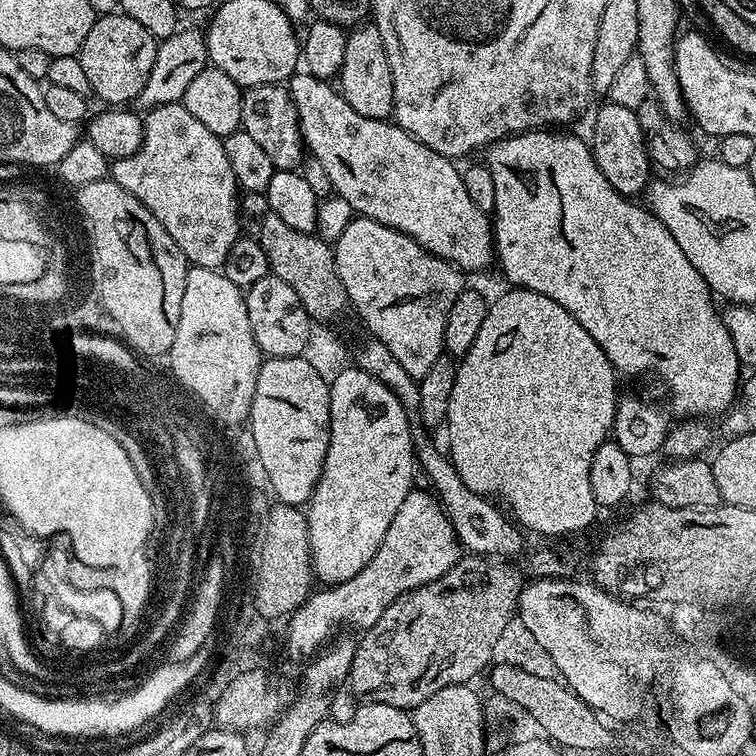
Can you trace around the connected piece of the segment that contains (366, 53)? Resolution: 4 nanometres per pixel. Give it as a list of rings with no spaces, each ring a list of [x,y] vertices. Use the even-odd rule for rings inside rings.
[[[361,22],[346,35],[346,50],[342,53],[342,66],[338,77],[338,91],[358,114],[375,120],[388,120],[394,106],[394,86],[390,74],[390,62],[382,34],[375,23]]]

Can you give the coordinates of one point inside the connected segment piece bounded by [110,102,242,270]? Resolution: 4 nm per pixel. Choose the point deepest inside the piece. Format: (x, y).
(181, 174)

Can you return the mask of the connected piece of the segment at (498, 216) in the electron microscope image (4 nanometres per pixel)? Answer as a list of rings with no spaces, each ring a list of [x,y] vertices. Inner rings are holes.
[[[533,130],[531,132],[521,132],[505,136],[503,140],[489,144],[486,149],[486,163],[490,174],[494,174],[494,202],[496,210],[494,213],[494,256],[500,260],[500,268],[504,271],[504,276],[509,281],[509,285],[534,290],[538,294],[546,294],[566,310],[602,346],[606,358],[610,358],[613,368],[617,373],[628,376],[644,376],[647,372],[653,372],[656,376],[664,379],[664,384],[668,387],[668,392],[672,395],[672,408],[680,418],[712,418],[719,417],[732,407],[732,401],[738,395],[738,389],[742,383],[742,365],[736,347],[732,341],[732,334],[726,330],[724,319],[721,316],[721,309],[712,305],[714,301],[713,293],[708,291],[708,284],[690,266],[686,254],[682,254],[682,246],[674,242],[674,234],[666,230],[666,226],[647,207],[639,208],[636,202],[629,197],[618,194],[610,182],[606,182],[606,174],[598,170],[598,162],[594,162],[591,147],[584,144],[576,136],[567,136],[564,130]]]

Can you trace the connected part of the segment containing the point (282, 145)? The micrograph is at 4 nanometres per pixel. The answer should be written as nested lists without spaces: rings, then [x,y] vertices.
[[[263,84],[245,88],[242,92],[242,118],[240,126],[243,132],[250,134],[262,151],[270,157],[270,162],[278,170],[296,170],[306,159],[304,135],[300,132],[300,122],[294,102],[284,84]]]

